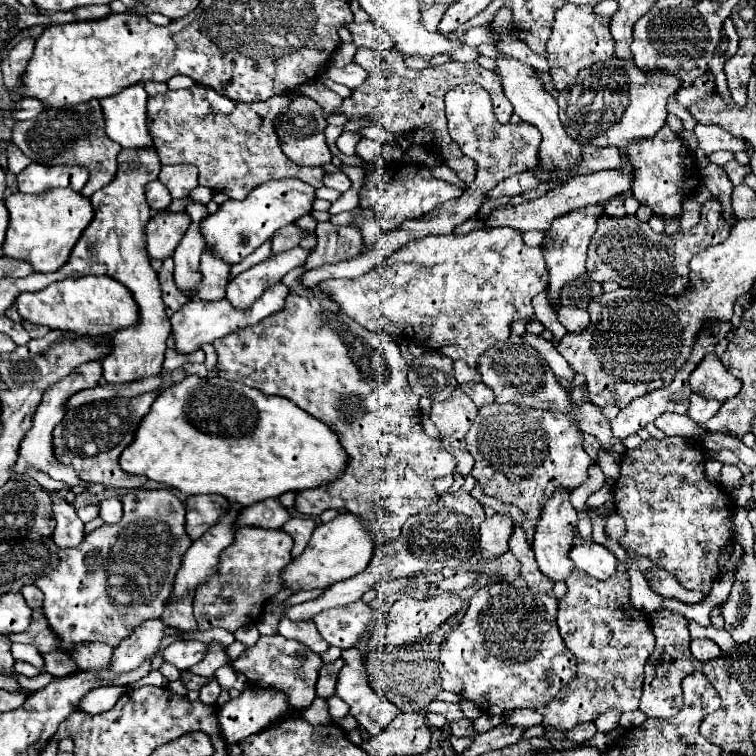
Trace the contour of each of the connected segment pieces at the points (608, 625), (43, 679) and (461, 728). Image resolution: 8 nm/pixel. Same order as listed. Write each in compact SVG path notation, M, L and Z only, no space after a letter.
M575 569L565 579L565 583L567 583L567 593L559 601L557 625L567 649L577 659L577 675L565 687L561 687L561 693L557 693L557 697L549 705L541 705L535 709L543 717L541 727L557 731L571 731L581 723L591 723L609 709L617 709L621 713L639 709L639 697L643 691L643 665L655 649L655 637L651 631L651 623L647 621L649 619L647 613L635 609L629 601L631 585L629 585L629 575L625 571L613 573L607 581L599 581Z
M42 672L34 678L27 678L18 673L5 673L8 676L12 676L21 686L31 691L37 691L46 687L52 680L53 676L49 673Z
M469 719L453 721L453 723L449 723L449 725L451 725L451 731L453 731L455 737L467 737L467 735L471 735L471 731L475 731L475 729L473 729L473 723L471 723Z

